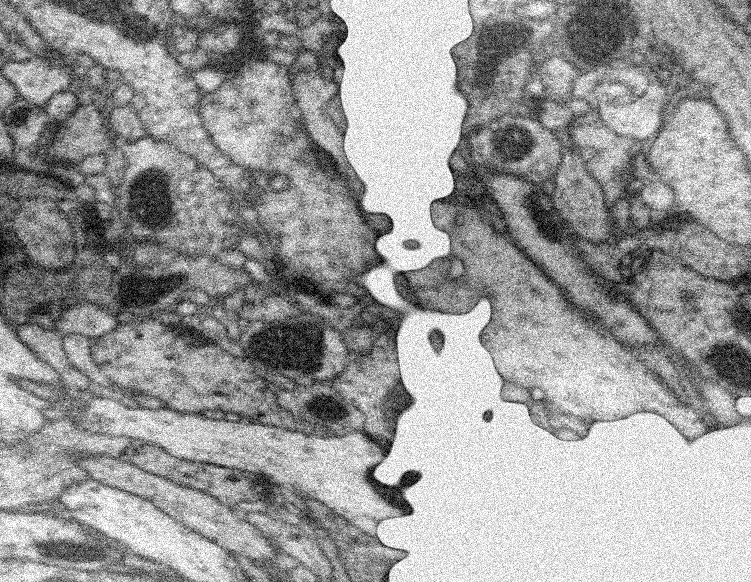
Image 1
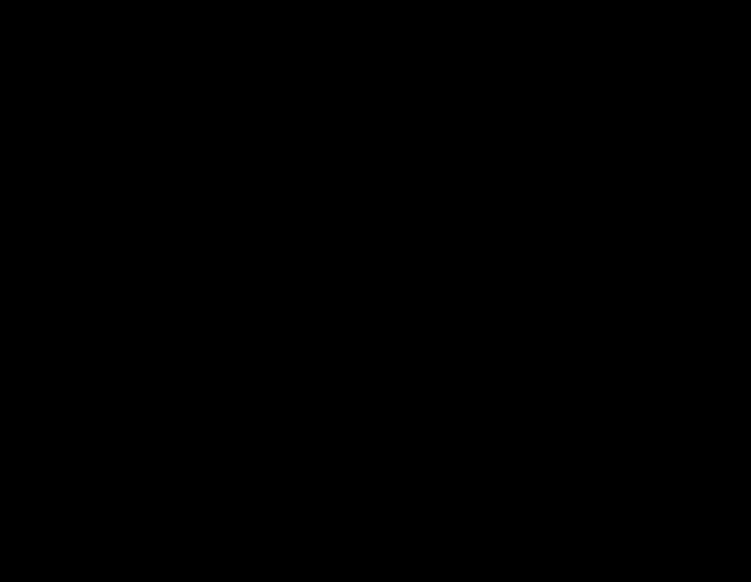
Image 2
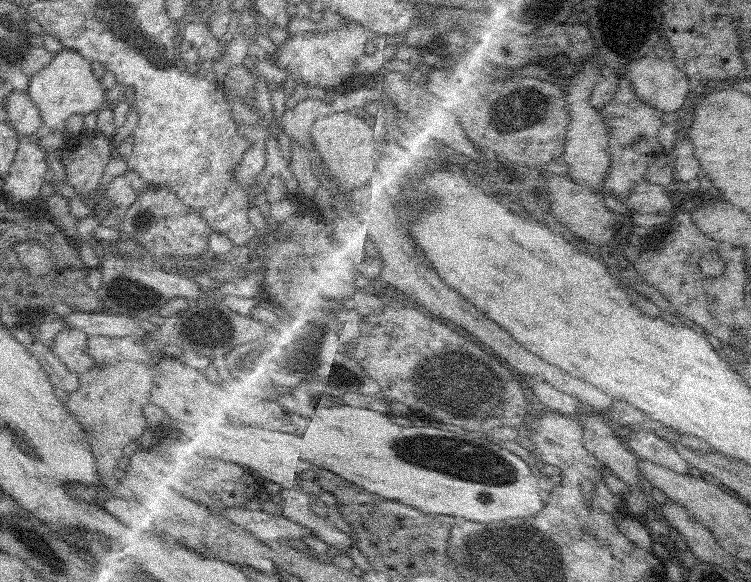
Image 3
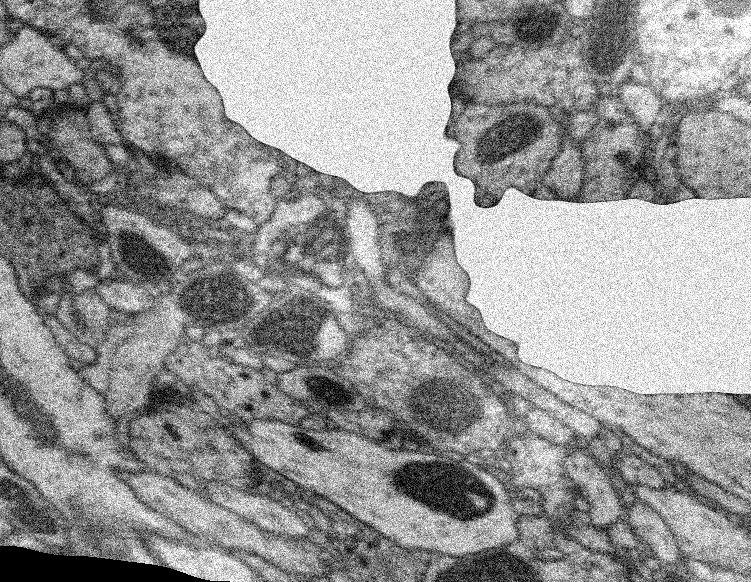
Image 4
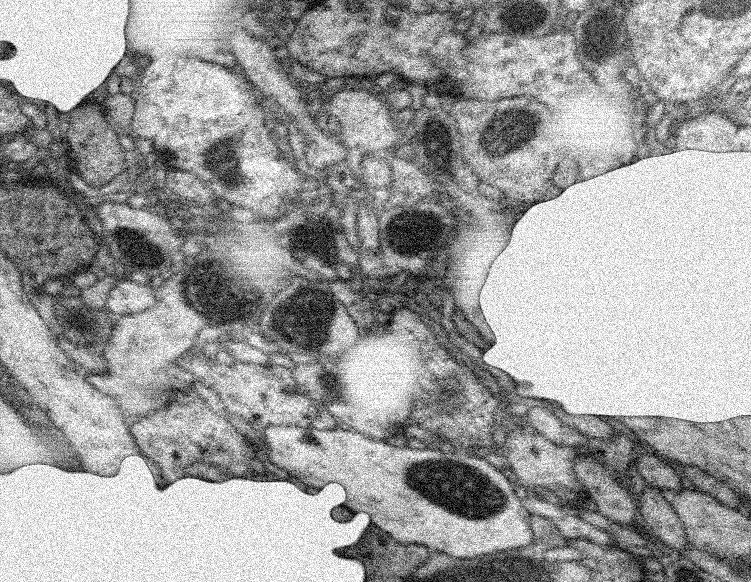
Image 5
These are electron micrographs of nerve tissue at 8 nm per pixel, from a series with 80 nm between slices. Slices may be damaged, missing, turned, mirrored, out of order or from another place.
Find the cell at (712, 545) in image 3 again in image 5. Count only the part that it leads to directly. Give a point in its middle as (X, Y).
(655, 513)

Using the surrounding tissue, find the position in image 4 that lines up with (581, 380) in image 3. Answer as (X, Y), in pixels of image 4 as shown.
(569, 405)

